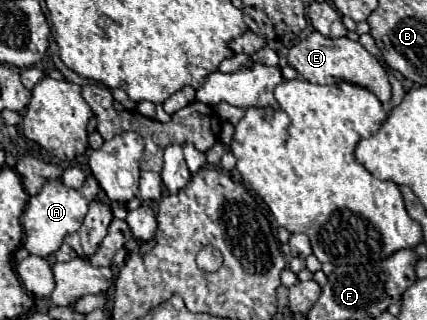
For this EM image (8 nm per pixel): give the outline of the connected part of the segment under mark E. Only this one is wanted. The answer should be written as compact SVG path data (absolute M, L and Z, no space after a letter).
M319 32L309 34L305 40L301 40L299 44L295 44L289 50L289 66L293 66L305 80L309 80L313 84L323 84L323 82L327 82L329 76L333 76L333 78L347 80L351 84L369 88L383 104L389 104L389 100L391 100L391 84L389 84L387 70L359 42L353 42L347 36L331 40L331 38L321 36Z

